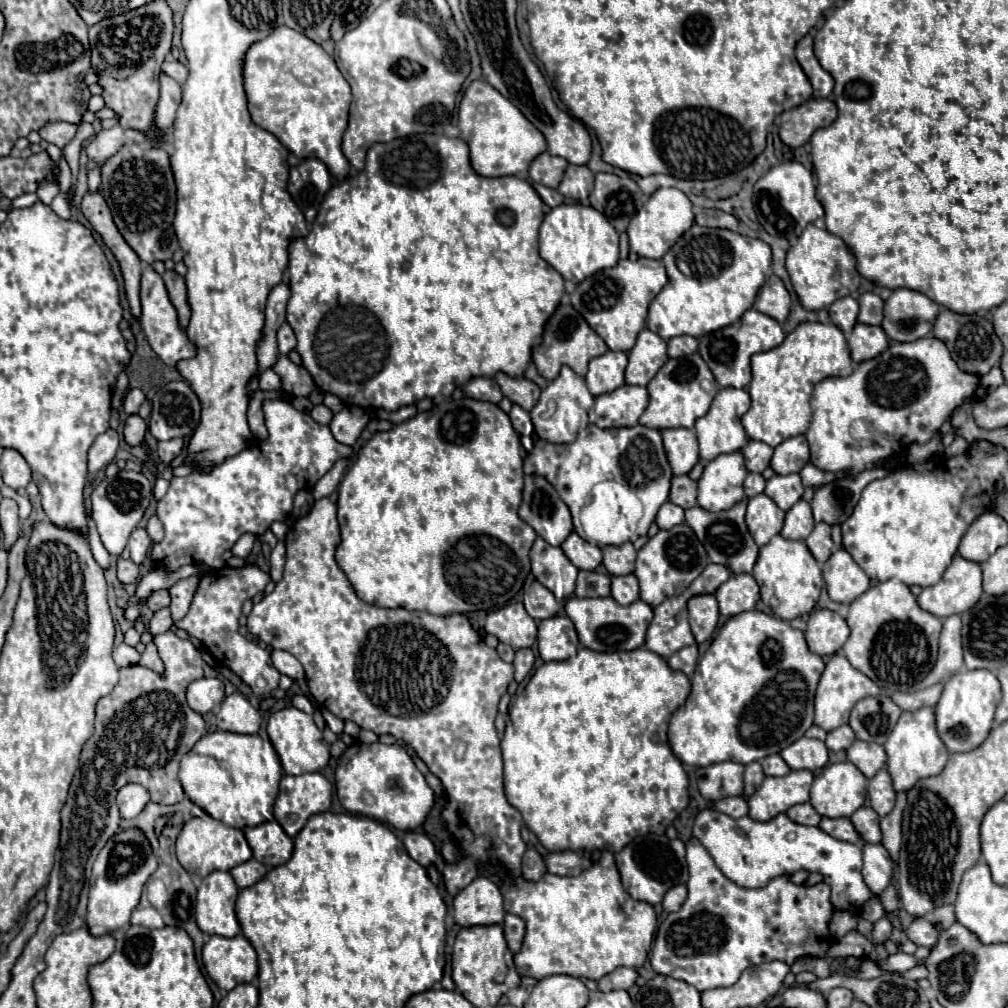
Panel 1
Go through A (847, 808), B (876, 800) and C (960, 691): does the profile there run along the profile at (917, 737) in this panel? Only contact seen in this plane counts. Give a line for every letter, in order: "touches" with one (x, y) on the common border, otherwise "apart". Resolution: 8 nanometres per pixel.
A: apart
B: touches (891, 780)
C: touches (938, 732)

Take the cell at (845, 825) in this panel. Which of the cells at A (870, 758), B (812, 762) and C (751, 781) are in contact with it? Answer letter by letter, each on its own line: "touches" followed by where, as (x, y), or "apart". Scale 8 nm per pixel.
A: apart
B: apart
C: apart

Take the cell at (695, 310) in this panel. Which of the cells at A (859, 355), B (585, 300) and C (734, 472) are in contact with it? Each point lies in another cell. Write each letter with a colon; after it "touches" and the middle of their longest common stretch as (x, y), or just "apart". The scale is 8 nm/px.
A: apart
B: touches (658, 292)
C: apart

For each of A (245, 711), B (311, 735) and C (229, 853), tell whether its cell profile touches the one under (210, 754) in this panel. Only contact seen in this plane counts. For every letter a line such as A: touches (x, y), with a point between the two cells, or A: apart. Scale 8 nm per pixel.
A: touches (235, 732)
B: touches (277, 754)
C: touches (223, 822)

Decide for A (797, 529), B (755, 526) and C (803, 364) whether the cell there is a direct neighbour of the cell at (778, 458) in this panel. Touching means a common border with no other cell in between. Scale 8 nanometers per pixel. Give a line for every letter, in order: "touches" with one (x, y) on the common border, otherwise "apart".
A: apart
B: apart
C: touches (788, 437)

